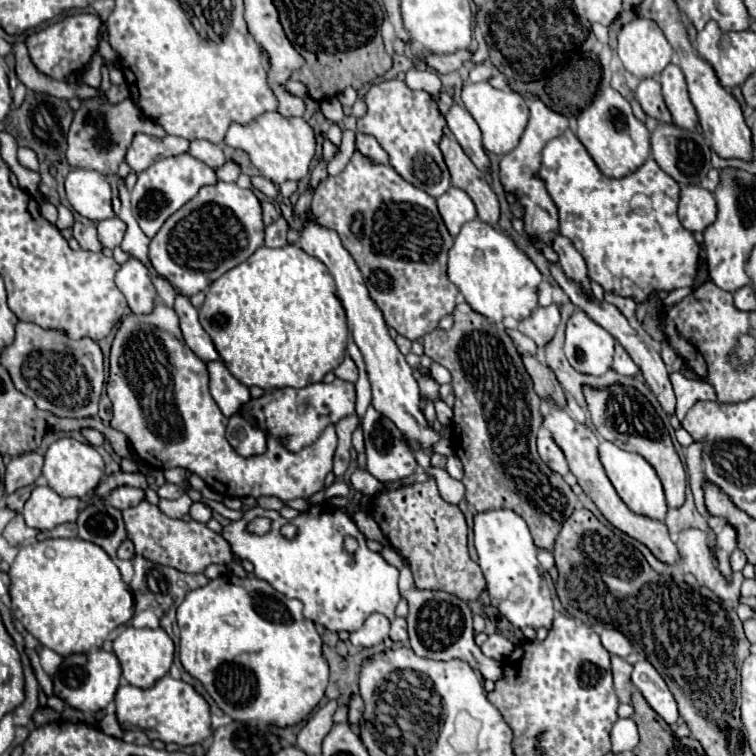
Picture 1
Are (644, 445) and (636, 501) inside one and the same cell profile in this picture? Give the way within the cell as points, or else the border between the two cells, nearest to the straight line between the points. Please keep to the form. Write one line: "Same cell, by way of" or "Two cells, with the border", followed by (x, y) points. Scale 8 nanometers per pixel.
Two cells, with the border (617, 446), (622, 450), (626, 450), (626, 452), (640, 454), (652, 465), (652, 468), (656, 470), (656, 474), (658, 474), (662, 481), (665, 497)

